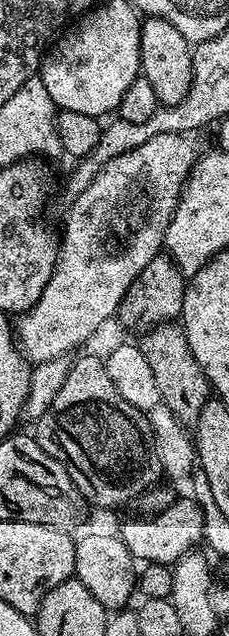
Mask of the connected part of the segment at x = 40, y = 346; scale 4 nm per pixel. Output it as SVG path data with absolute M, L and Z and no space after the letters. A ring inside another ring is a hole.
M190 134L154 135L145 145L113 157L95 172L95 180L70 200L53 277L37 303L18 316L19 323L17 319L17 342L24 359L37 364L64 358L118 312L137 273L153 261L156 249L163 247L164 220L153 220L157 198L163 199L164 216L170 217L179 204L183 184L201 158L191 139ZM98 237L99 249L95 248Z

